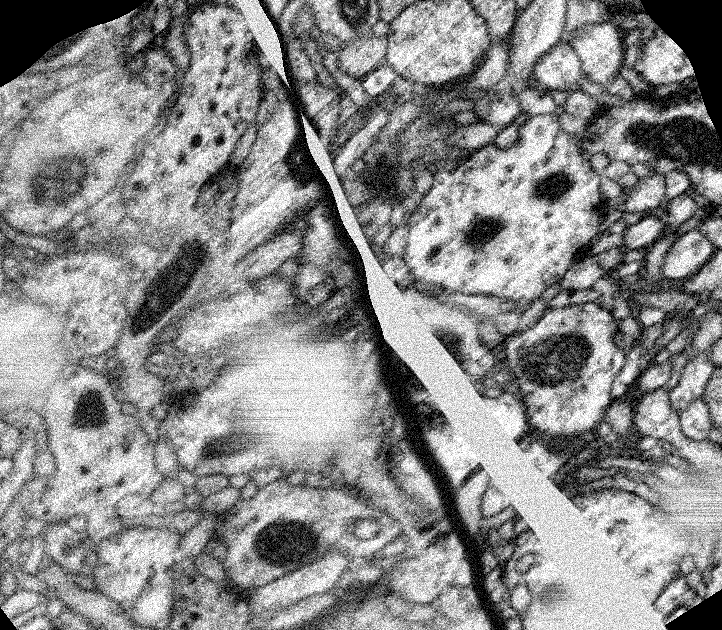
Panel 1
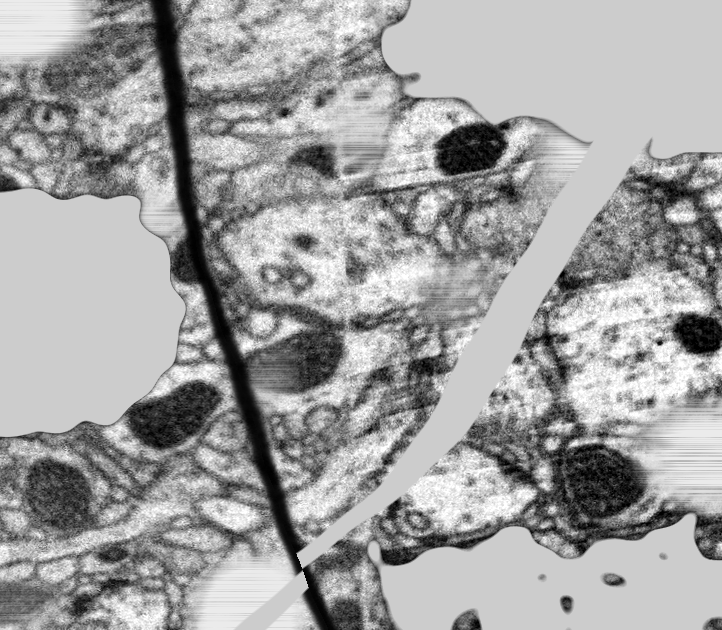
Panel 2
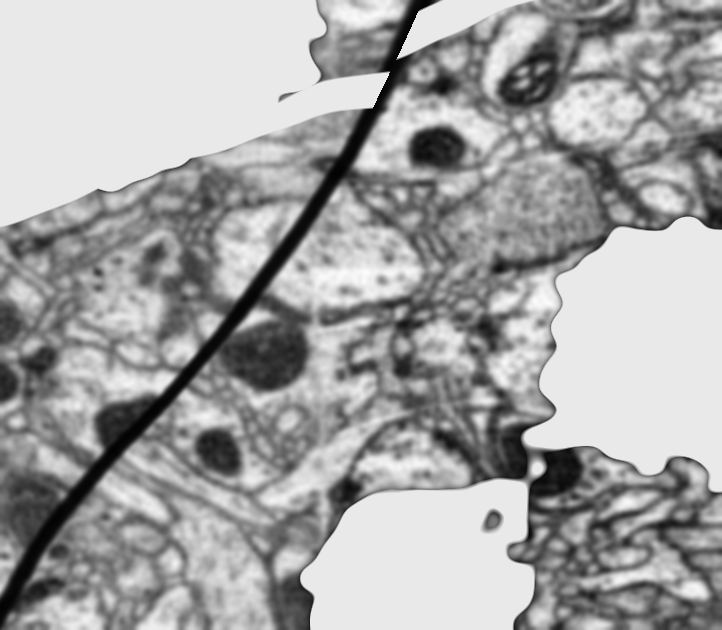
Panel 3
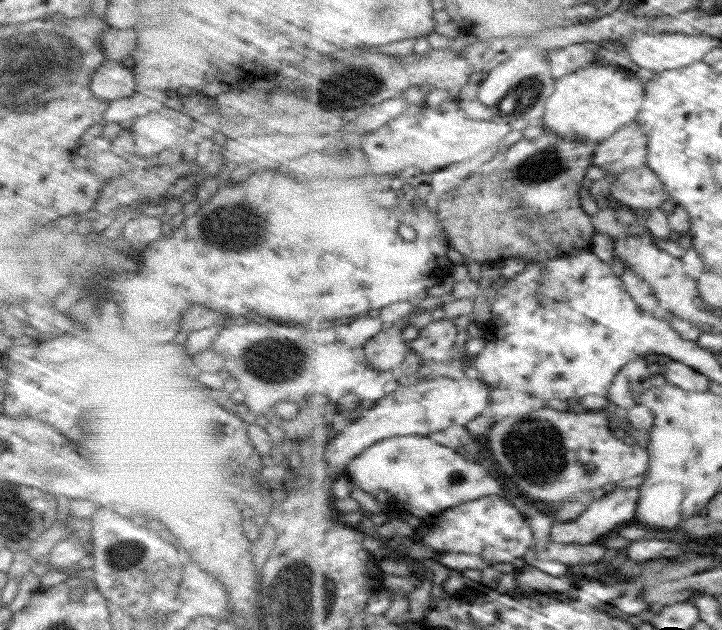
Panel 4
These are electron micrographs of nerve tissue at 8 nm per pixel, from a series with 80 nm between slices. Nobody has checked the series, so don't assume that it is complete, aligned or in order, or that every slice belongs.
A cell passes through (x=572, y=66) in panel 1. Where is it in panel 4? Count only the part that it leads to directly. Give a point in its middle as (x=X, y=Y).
(x=639, y=190)

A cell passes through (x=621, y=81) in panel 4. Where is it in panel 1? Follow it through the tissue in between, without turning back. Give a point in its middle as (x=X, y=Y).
(x=439, y=41)

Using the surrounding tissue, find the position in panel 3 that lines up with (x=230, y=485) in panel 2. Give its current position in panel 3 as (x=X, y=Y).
(x=155, y=481)

